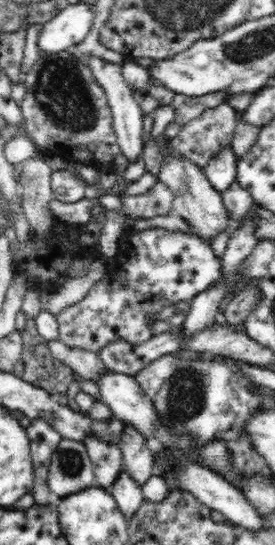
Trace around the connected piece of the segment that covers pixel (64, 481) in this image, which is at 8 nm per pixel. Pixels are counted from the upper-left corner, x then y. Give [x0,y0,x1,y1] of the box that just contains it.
[48,439,95,497]

